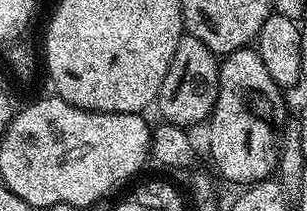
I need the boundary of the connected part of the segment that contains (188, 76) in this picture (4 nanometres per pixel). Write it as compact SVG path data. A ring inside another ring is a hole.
M187 35L181 37L178 51L174 51L174 59L170 59L170 71L166 71L166 79L162 79L162 87L158 98L160 113L169 125L193 127L199 121L207 122L212 116L212 108L218 99L218 83L220 82L220 61L217 54L202 43L202 39L194 39Z

